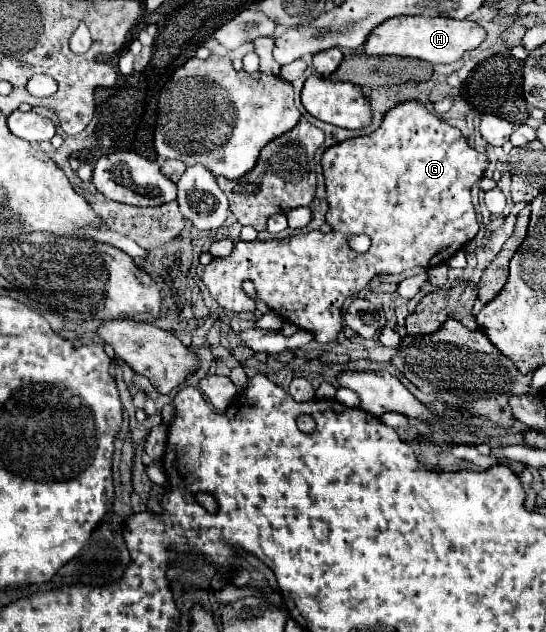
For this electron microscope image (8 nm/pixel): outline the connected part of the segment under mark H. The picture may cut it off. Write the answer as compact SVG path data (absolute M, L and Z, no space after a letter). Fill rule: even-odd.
M397 16L389 22L383 22L373 30L369 42L365 42L365 52L371 56L409 56L419 58L431 64L451 64L461 60L463 54L475 50L483 44L487 32L471 20L455 20L455 18L425 18L425 16Z

